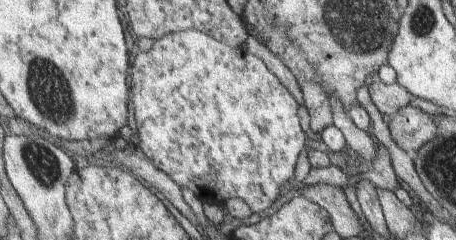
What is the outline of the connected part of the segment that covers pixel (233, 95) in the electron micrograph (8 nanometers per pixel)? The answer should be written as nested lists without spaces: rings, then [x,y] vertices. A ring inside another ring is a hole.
[[[189,30],[167,35],[163,39],[156,40],[150,51],[141,51],[134,59],[132,73],[137,75],[133,79],[132,91],[135,93],[133,95],[134,128],[142,140],[139,152],[151,159],[156,167],[167,173],[182,189],[191,187],[204,202],[209,201],[218,206],[225,204],[226,199],[227,201],[233,198],[245,199],[253,207],[254,213],[269,211],[275,205],[275,201],[281,199],[281,195],[285,195],[285,187],[289,187],[289,183],[295,181],[299,155],[306,153],[308,134],[301,125],[299,101],[285,87],[285,83],[267,67],[267,63],[261,57],[257,57],[247,49],[233,47],[201,30]]]

